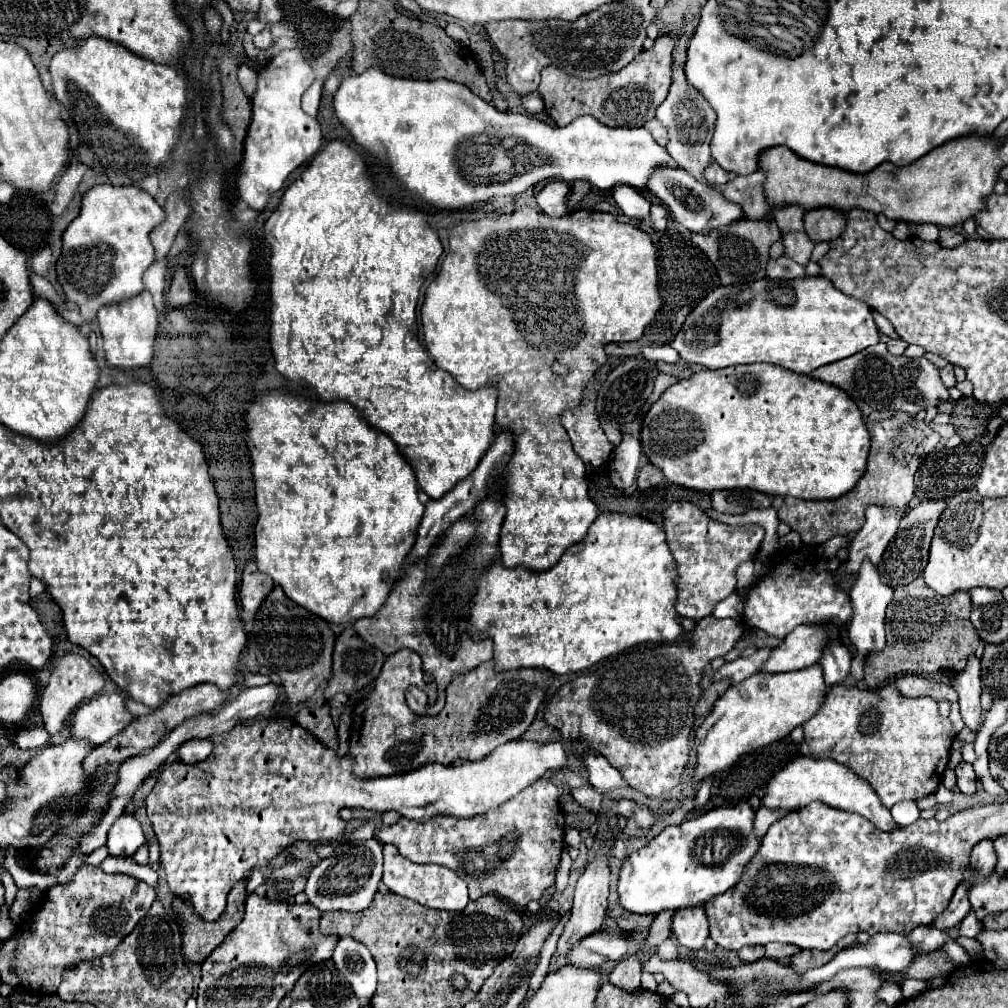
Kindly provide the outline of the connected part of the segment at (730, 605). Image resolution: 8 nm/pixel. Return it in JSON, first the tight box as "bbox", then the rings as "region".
{"bbox":[713,594,743,618],"region":[[[731,594],[729,598],[725,598],[713,608],[713,616],[715,618],[741,618],[741,606],[743,606],[743,600],[737,594]]]}

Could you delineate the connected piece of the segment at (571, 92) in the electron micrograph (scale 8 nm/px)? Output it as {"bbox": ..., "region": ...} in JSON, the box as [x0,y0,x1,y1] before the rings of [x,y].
{"bbox":[539,34,675,128],"region":[[[667,34],[659,36],[649,50],[641,50],[631,64],[621,72],[601,76],[595,80],[581,80],[569,76],[557,66],[547,66],[541,70],[539,94],[545,100],[545,108],[557,126],[567,126],[579,116],[593,116],[601,124],[611,128],[637,128],[655,118],[655,108],[665,100],[671,86],[671,54],[675,40]]]}

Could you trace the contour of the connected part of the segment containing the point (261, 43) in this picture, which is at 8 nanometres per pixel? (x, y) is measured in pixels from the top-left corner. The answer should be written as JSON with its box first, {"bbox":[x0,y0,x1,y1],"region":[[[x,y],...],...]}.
{"bbox":[253,28,273,50],"region":[[[263,28],[263,30],[253,38],[253,44],[255,44],[259,50],[269,48],[271,42],[273,42],[273,36],[271,36],[271,30],[269,28]]]}

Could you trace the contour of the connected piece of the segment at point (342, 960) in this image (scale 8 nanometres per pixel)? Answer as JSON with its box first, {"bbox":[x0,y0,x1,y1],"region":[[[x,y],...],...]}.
{"bbox":[333,938,377,1006],"region":[[[341,938],[333,952],[333,962],[337,970],[351,984],[361,1006],[367,1006],[375,986],[377,986],[377,970],[375,960],[367,946],[353,938]]]}

